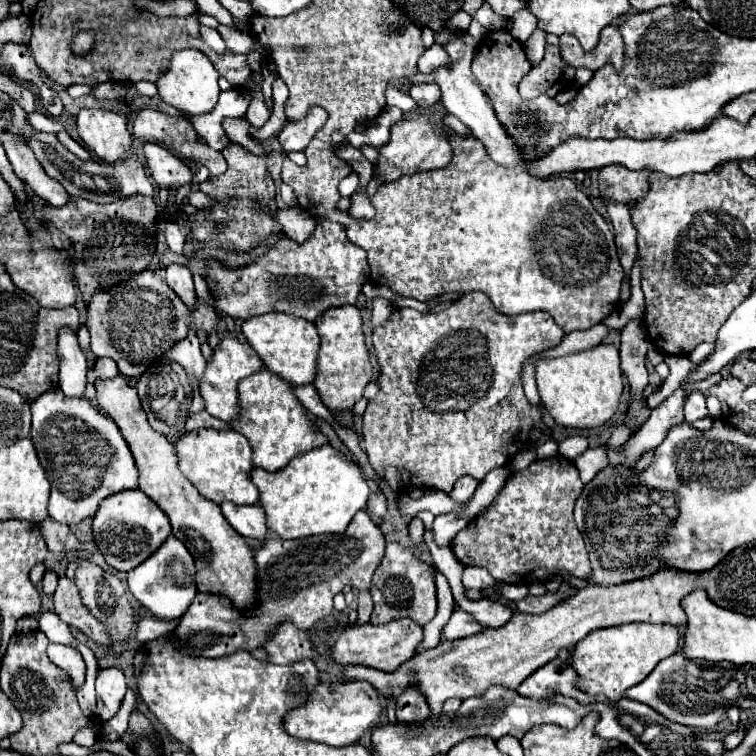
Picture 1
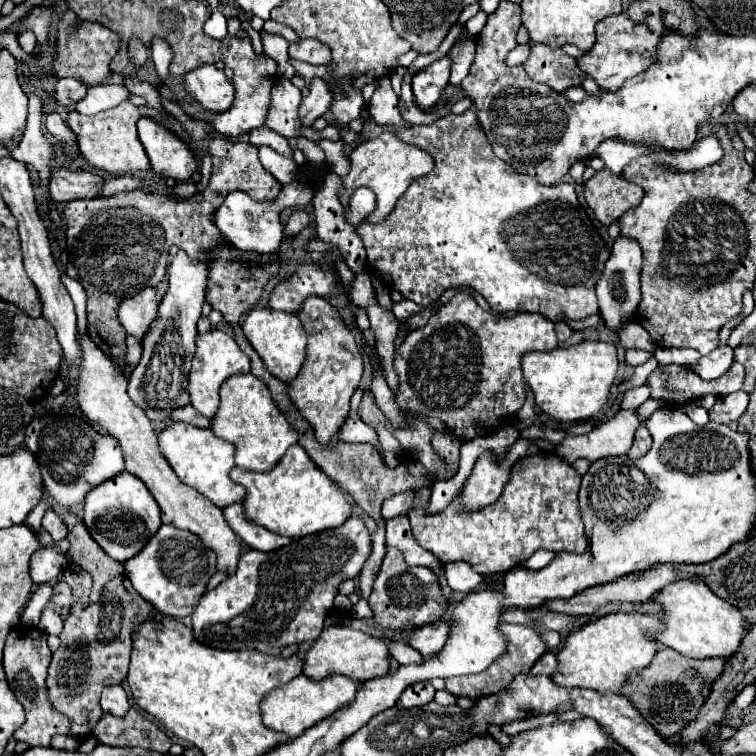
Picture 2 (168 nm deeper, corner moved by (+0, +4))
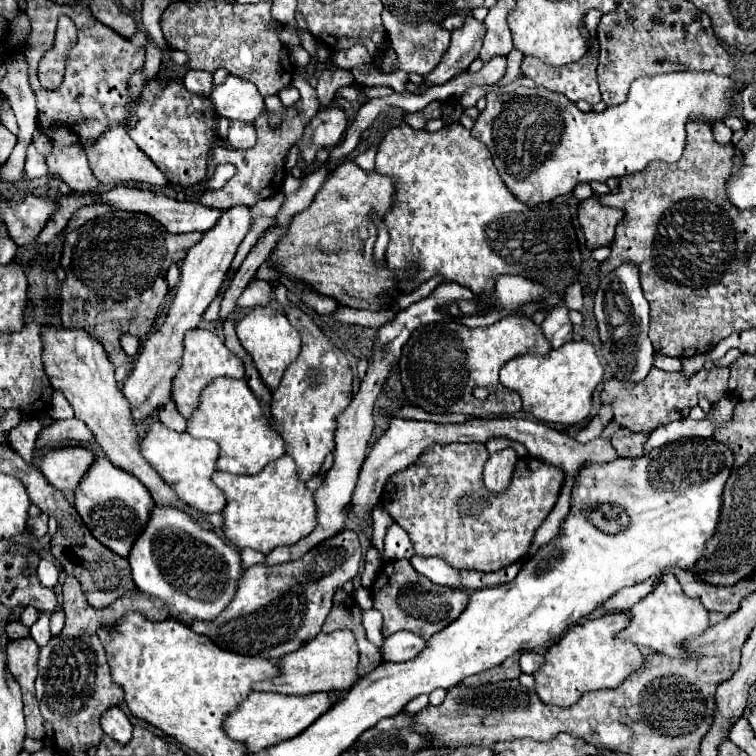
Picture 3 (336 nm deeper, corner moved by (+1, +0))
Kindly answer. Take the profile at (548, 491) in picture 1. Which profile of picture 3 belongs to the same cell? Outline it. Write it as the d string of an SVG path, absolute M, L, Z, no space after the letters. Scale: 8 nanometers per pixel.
M482 443L446 446L432 444L418 456L418 460L410 468L388 478L382 492L382 506L388 510L392 520L408 532L414 552L418 556L438 556L456 570L480 572L500 570L526 556L536 528L544 522L544 518L550 514L558 500L564 482L564 472L532 456L520 458L514 468L510 486L500 494L490 494L482 481L484 464L488 458L489 453Z

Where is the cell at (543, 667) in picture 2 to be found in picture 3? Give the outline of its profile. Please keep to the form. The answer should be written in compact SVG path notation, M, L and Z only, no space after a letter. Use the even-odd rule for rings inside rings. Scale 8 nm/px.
M526 651L521 654L519 659L520 668L522 673L533 674L542 666L545 662L543 655L533 653L532 651ZM534 656L534 658L532 658Z

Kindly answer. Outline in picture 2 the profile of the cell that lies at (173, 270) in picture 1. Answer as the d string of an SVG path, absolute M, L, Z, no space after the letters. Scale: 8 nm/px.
M183 250L177 252L171 266L167 268L169 288L159 304L159 316L153 330L145 334L141 362L129 376L129 396L141 406L151 422L169 422L171 412L187 406L187 376L191 370L191 360L195 356L197 340L197 320L201 316L201 306L205 302L205 258L193 262Z

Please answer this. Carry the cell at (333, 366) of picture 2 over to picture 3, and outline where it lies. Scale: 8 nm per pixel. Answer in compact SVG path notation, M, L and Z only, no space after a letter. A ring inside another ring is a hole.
M282 284L276 288L276 296L278 302L286 306L288 320L302 336L302 352L288 366L280 386L272 392L270 418L272 430L284 440L286 454L296 462L298 478L306 482L320 470L324 458L334 450L336 418L342 414L342 410L348 408L352 400L352 370L348 368L348 360L344 358L344 354L330 344L330 340L316 328L316 324L312 324L312 318L300 308L290 306L286 298L286 288ZM324 354L336 354L338 362L334 368L324 366Z

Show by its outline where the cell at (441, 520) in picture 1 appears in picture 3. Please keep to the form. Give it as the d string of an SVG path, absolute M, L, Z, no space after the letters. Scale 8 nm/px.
M512 448L500 450L488 458L488 462L484 466L484 484L486 484L488 492L504 492L504 488L508 486L508 482L512 478L516 460L518 460L518 456Z

